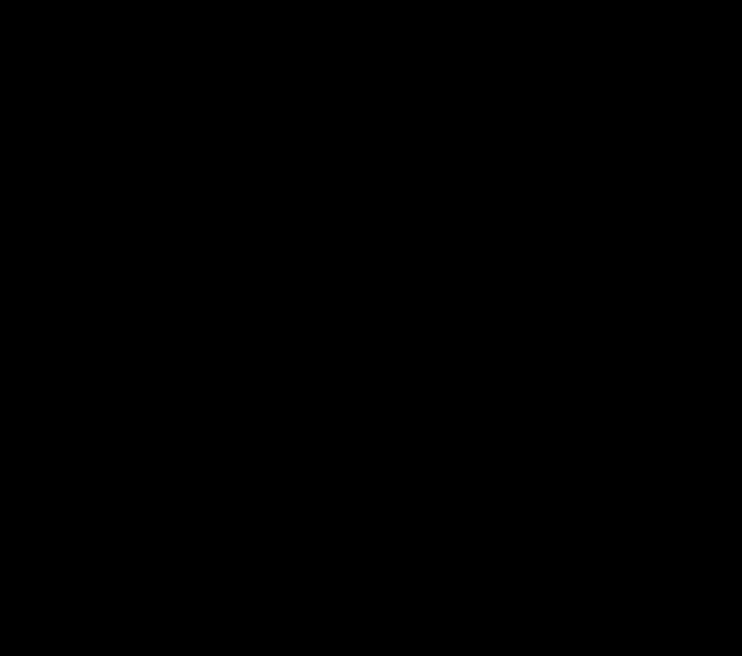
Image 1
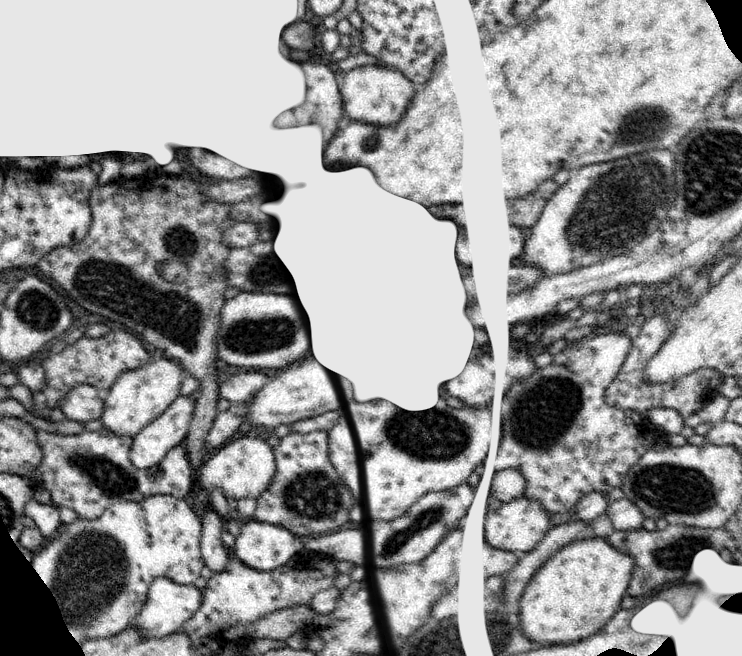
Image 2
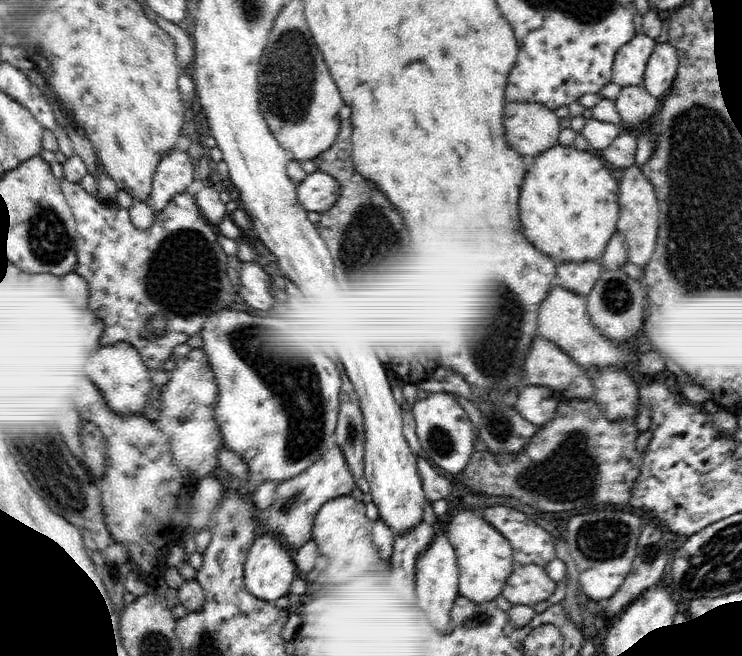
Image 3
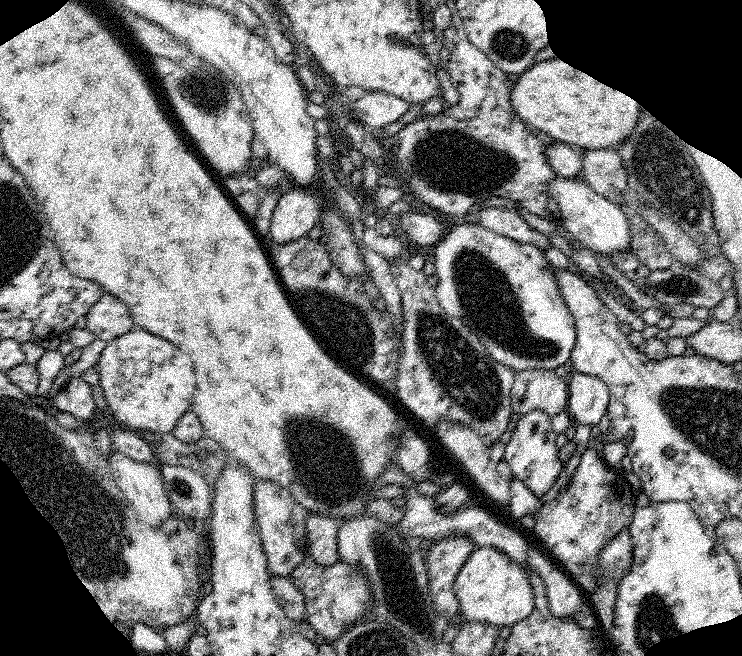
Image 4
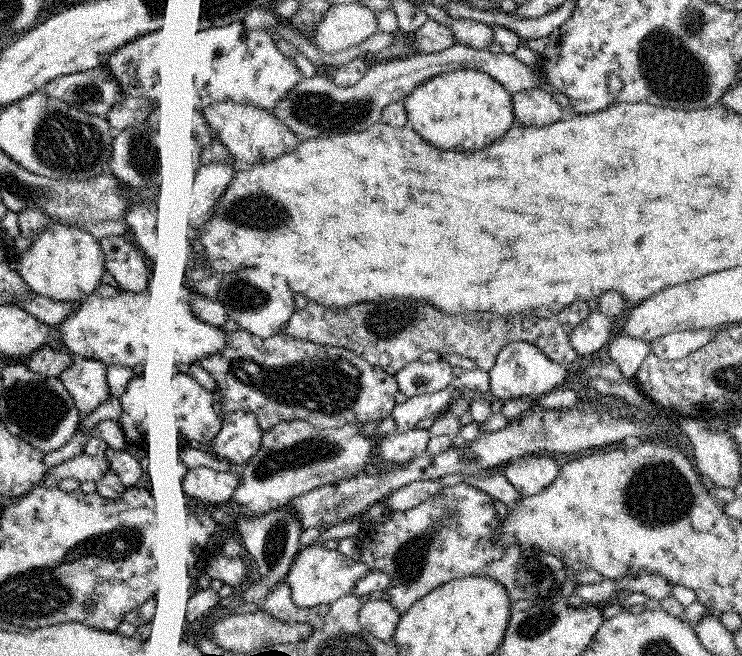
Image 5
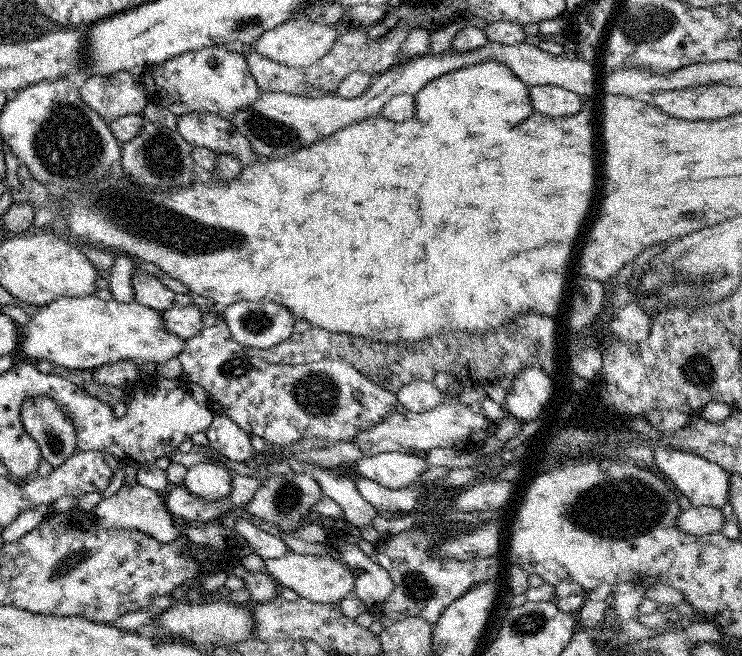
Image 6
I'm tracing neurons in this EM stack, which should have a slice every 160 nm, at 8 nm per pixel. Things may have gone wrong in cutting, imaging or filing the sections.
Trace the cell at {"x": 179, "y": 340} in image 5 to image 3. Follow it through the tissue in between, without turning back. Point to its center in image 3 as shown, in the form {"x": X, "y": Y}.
{"x": 239, "y": 0}

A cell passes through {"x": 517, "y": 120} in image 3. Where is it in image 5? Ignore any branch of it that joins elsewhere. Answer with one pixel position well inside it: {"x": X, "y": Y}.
{"x": 535, "y": 108}

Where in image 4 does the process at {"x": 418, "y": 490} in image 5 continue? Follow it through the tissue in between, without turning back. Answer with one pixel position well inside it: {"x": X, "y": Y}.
{"x": 506, "y": 222}

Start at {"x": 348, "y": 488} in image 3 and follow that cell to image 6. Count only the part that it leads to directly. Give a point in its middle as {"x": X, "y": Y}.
{"x": 227, "y": 440}

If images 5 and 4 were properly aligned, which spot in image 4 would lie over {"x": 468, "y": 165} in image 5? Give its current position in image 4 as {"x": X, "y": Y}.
{"x": 187, "y": 339}

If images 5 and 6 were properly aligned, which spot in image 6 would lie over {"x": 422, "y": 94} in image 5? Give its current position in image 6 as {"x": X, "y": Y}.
{"x": 424, "y": 93}

